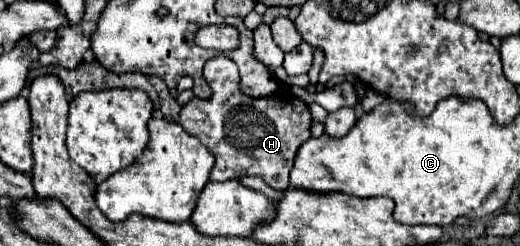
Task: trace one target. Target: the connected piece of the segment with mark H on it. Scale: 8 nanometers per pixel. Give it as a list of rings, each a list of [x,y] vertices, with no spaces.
[[[215,56],[205,64],[203,76],[213,88],[213,98],[201,100],[194,97],[181,110],[181,126],[199,138],[217,158],[211,180],[223,182],[243,176],[259,176],[273,190],[285,190],[289,186],[289,172],[293,168],[295,154],[303,142],[311,138],[311,114],[303,100],[291,90],[277,90],[269,98],[249,98],[239,90],[237,66],[225,58]]]

